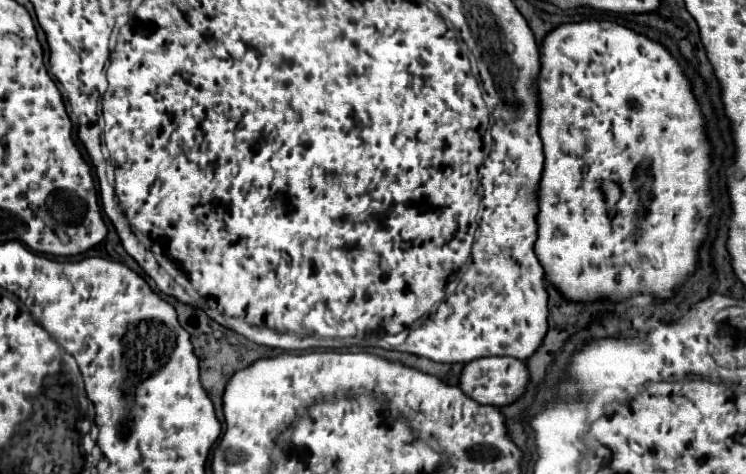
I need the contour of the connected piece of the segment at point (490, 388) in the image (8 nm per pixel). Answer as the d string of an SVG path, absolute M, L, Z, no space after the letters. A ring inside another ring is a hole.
M486 357L486 359L474 359L464 365L458 387L468 395L470 399L482 403L482 405L494 405L502 407L518 399L518 395L524 391L528 381L526 365L514 357Z

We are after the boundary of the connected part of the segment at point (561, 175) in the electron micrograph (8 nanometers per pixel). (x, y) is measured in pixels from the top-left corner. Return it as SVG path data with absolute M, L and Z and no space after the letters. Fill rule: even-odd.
M582 21L570 23L554 29L542 43L542 69L540 69L540 137L544 143L544 173L540 181L540 211L538 211L538 241L534 245L536 255L546 271L546 279L552 281L564 297L572 301L594 301L608 297L617 305L617 311L628 305L634 295L660 295L670 297L674 287L684 283L686 275L696 267L696 251L706 237L706 219L710 215L710 195L708 195L708 177L706 171L710 167L710 143L704 135L704 119L700 113L700 105L694 101L690 83L684 77L682 67L672 55L658 45L656 41L646 39L644 35L634 33L612 21ZM604 183L616 183L622 189L622 197L614 203L608 203Z

